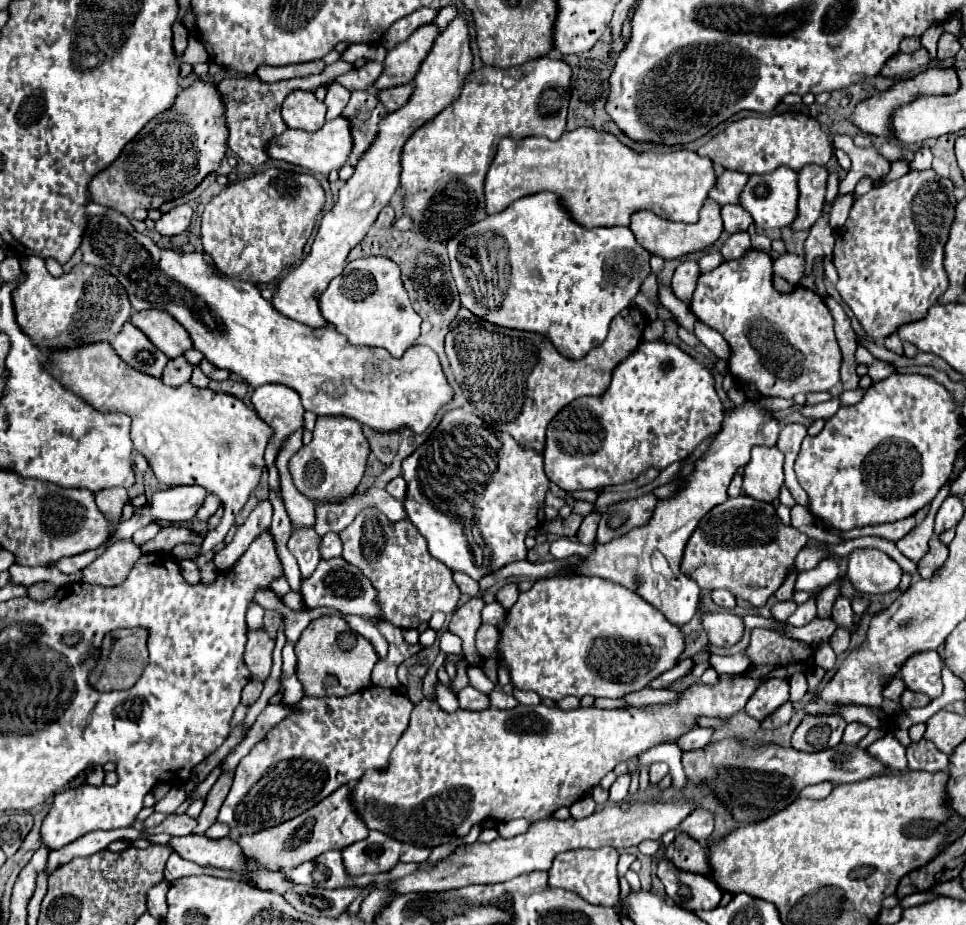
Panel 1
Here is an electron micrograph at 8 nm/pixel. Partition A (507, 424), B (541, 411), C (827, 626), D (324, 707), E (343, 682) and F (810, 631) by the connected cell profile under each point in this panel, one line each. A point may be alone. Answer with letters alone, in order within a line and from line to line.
A B
C F
D
E

